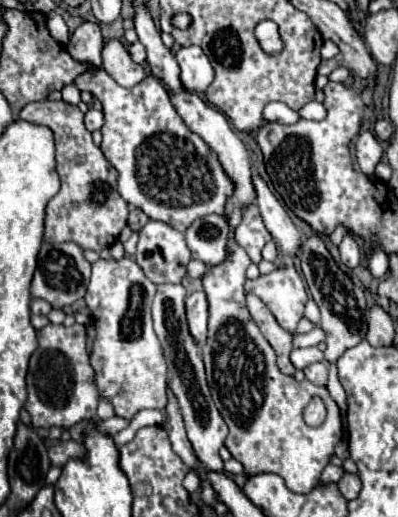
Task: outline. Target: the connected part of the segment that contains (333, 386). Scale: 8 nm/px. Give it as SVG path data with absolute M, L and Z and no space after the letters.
M335 363L330 364L329 368L328 392L330 392L330 396L336 400L338 408L340 408L342 414L344 414L344 412L346 412L346 392L344 392L344 388L342 388L342 385L340 384Z

